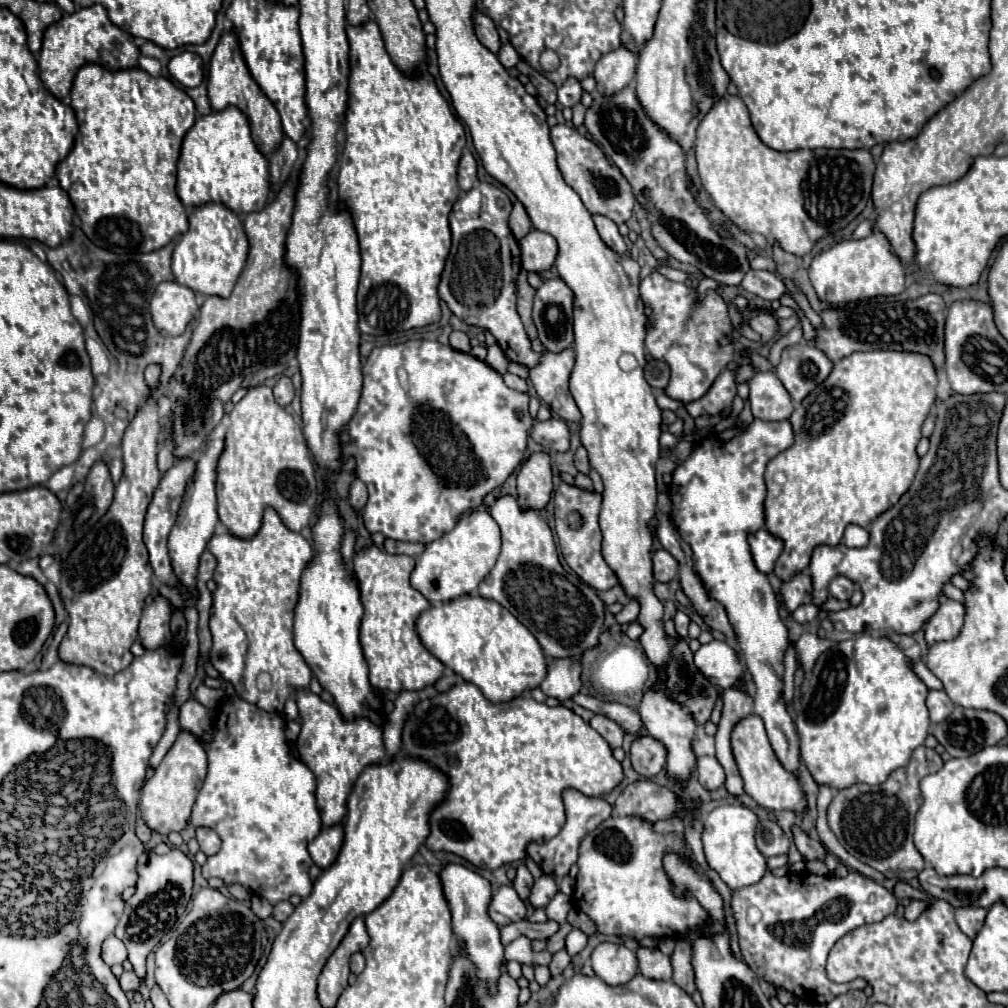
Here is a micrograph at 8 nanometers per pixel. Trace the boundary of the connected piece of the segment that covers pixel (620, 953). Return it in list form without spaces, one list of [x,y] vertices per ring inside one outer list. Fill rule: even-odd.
[[[604,942],[592,952],[592,968],[606,984],[620,986],[630,982],[638,972],[638,958],[624,944]]]

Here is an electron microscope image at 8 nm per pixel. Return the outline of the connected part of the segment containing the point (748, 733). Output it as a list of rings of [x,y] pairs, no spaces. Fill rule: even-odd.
[[[748,716],[740,724],[736,724],[736,728],[732,732],[732,748],[734,748],[734,758],[738,764],[738,770],[744,780],[744,792],[748,796],[752,796],[760,806],[770,808],[770,810],[806,812],[806,808],[808,808],[806,792],[804,792],[798,776],[788,772],[776,758],[776,754],[770,746],[770,740],[766,736],[764,724],[758,716]]]

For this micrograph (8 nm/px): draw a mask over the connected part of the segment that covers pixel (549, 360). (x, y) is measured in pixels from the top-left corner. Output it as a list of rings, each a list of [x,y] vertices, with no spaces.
[[[546,352],[536,368],[530,370],[530,380],[538,396],[550,406],[556,416],[564,416],[568,422],[580,422],[582,414],[568,390],[570,372],[574,368],[574,352]]]

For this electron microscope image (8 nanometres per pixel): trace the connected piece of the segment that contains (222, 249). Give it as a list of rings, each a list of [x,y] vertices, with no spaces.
[[[206,202],[192,208],[190,228],[182,234],[172,252],[172,272],[178,284],[186,284],[206,296],[230,296],[248,258],[248,238],[236,212],[218,202]]]

